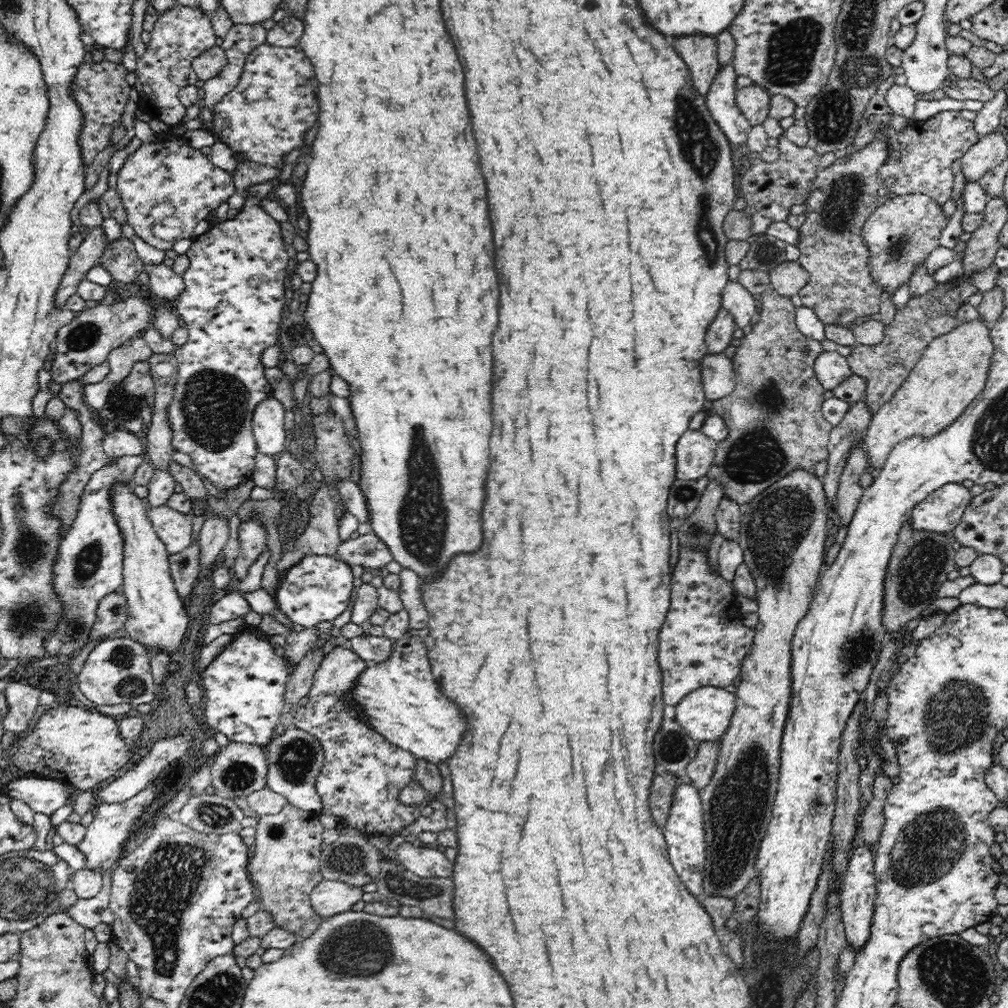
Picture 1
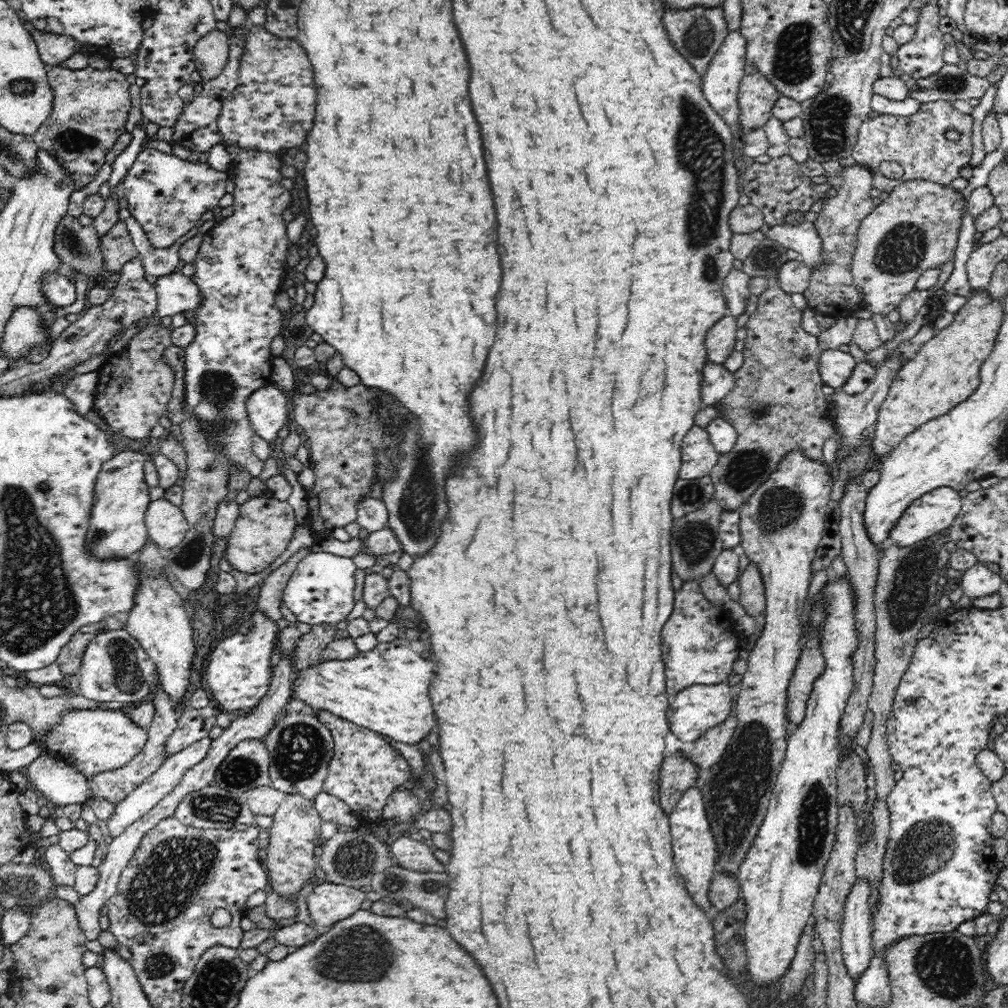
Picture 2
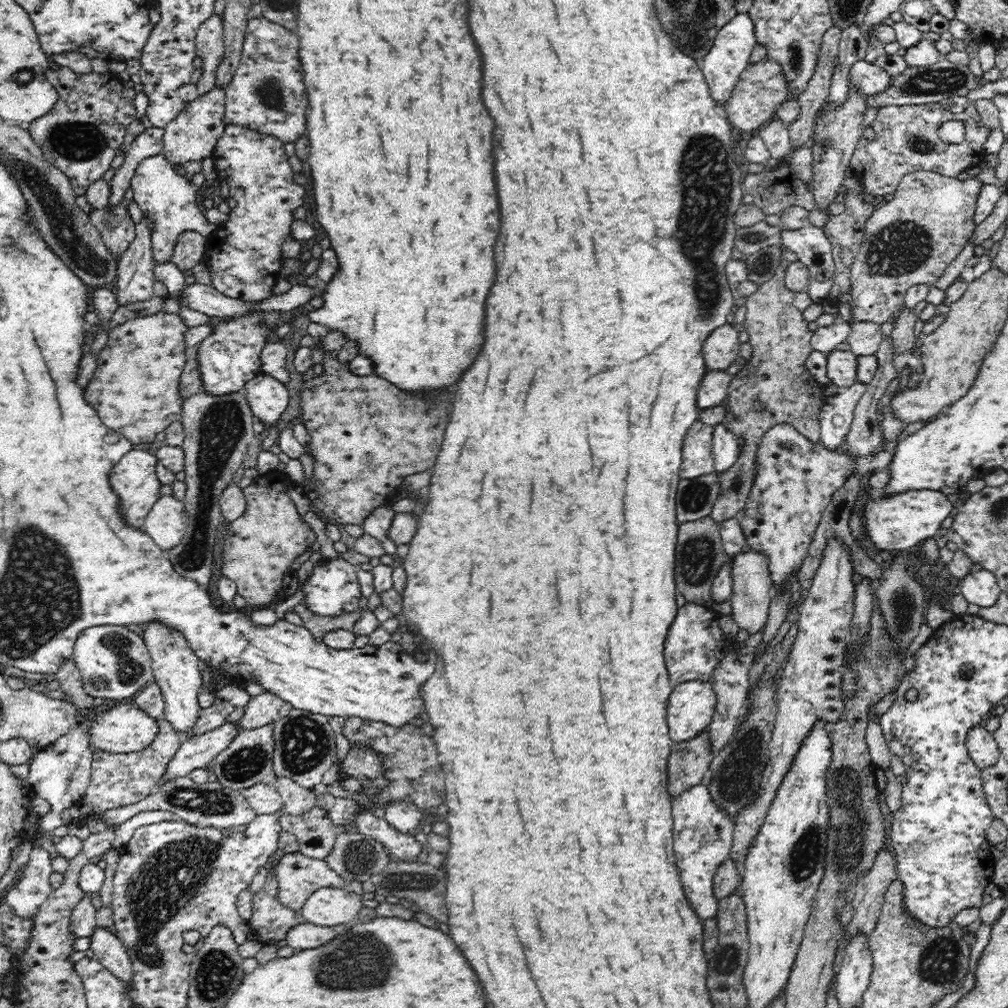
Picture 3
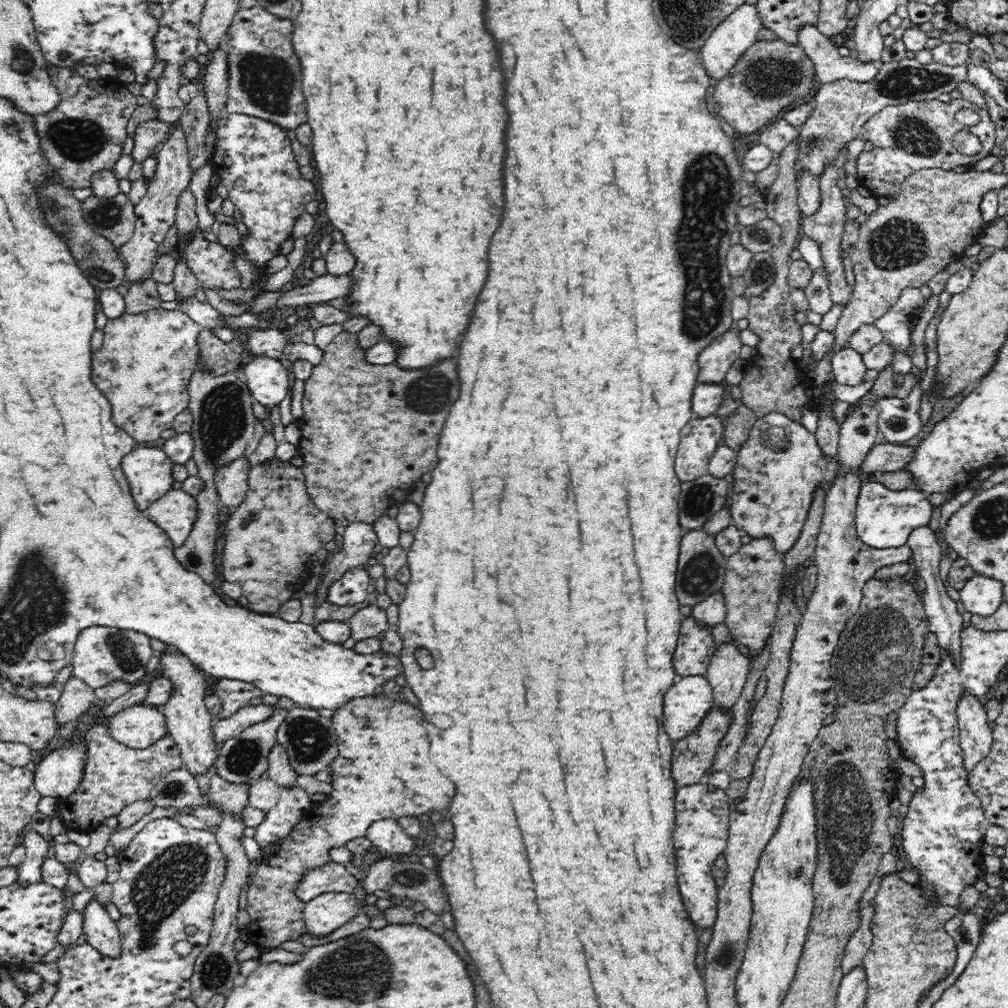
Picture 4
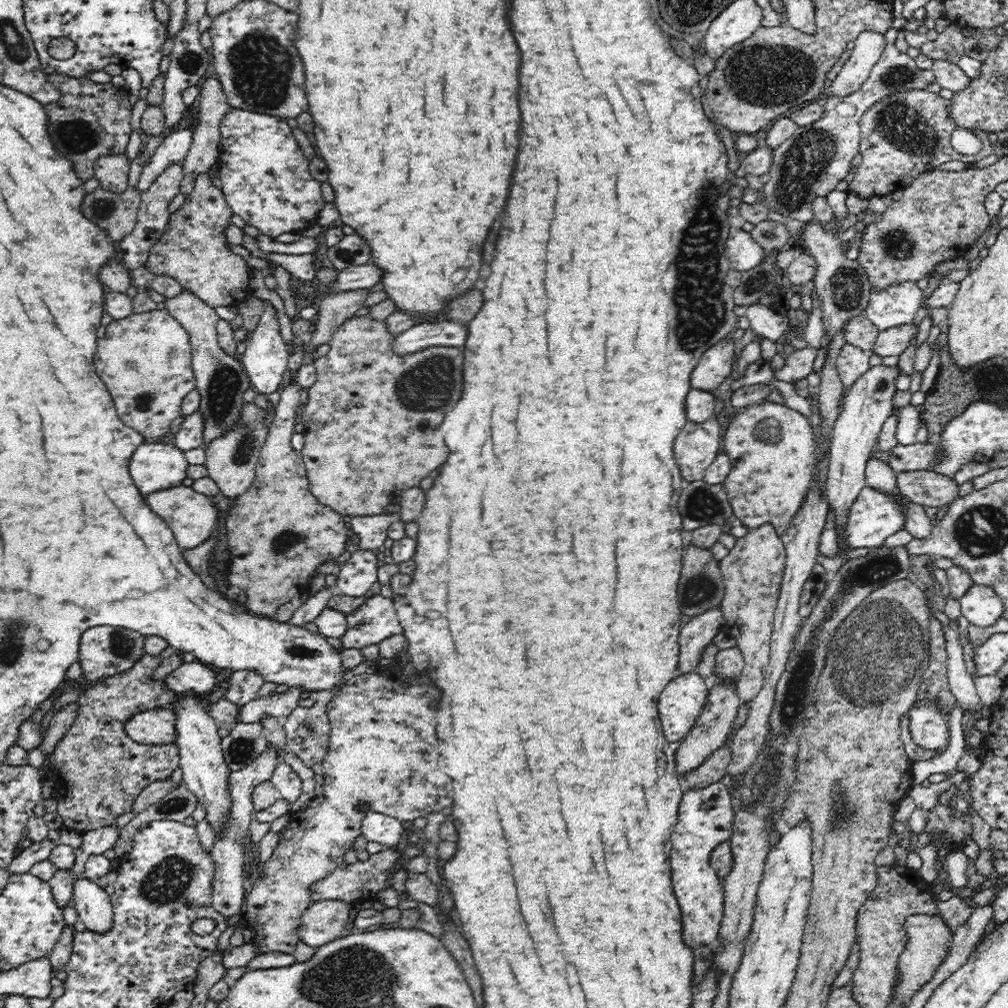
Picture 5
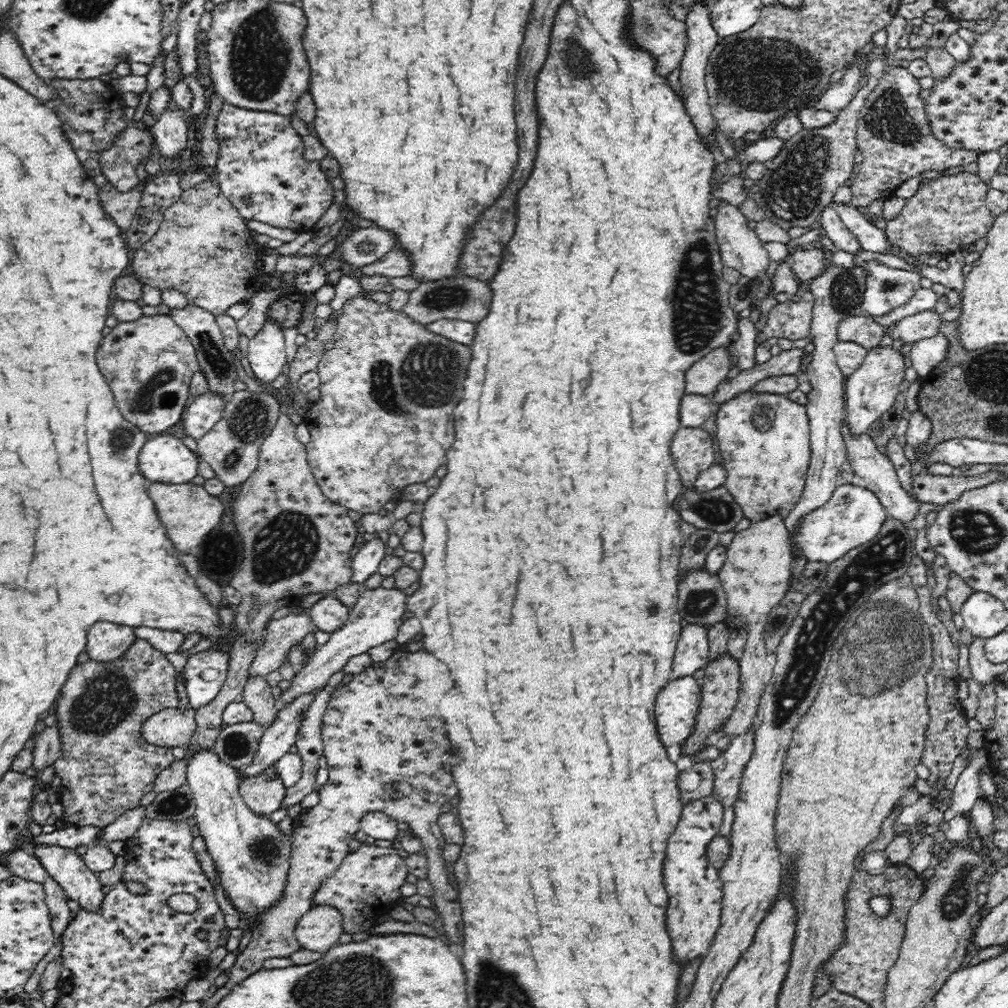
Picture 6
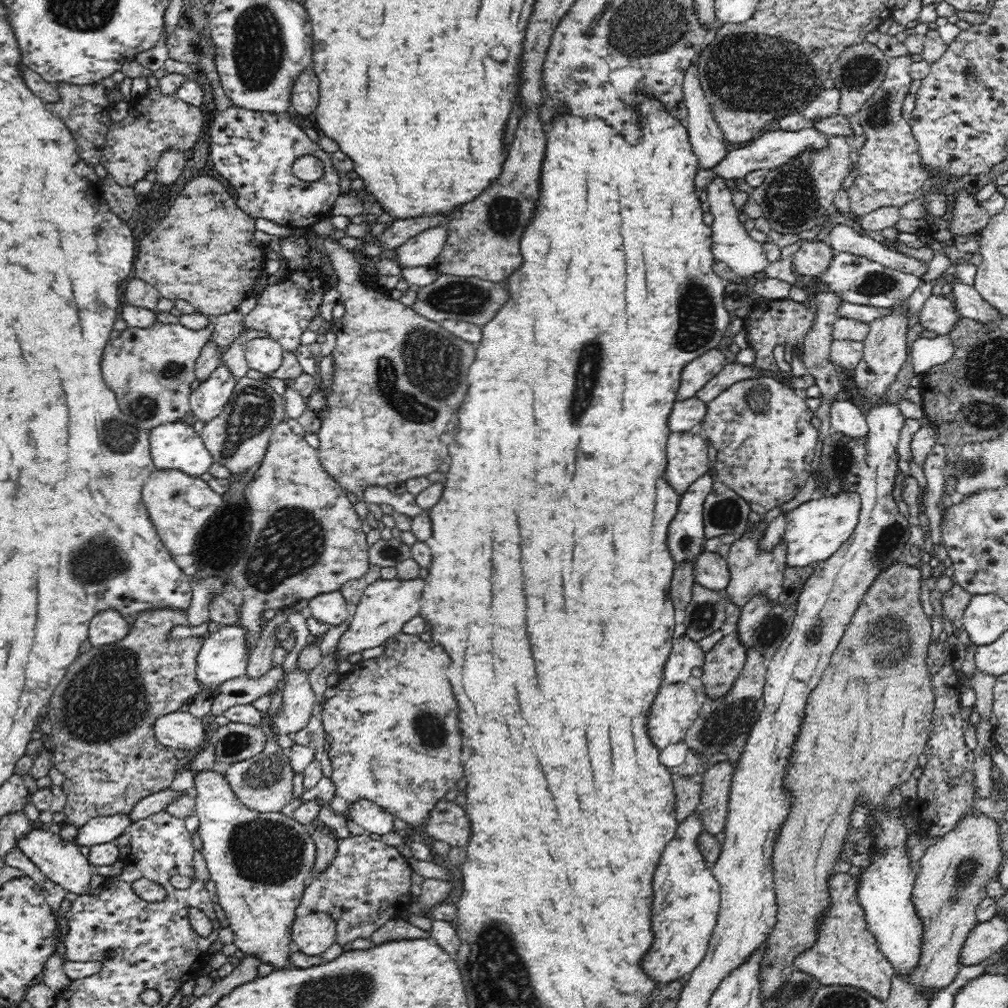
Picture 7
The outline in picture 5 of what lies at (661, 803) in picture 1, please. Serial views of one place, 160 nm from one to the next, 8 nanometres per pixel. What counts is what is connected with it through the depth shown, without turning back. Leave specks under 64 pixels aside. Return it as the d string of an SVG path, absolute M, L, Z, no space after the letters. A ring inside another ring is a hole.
M715 679L710 682L709 693L698 721L689 730L689 733L673 746L675 751L676 772L686 774L698 768L715 750L730 741L734 733L733 722L737 718L738 709L743 700L734 692L735 686Z

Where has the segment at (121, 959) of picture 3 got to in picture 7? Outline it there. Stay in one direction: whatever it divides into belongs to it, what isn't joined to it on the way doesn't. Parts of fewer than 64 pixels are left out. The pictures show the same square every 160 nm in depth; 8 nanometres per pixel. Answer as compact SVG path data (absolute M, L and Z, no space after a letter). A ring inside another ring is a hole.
M34 829L18 841L17 848L38 866L47 879L62 886L66 892L73 892L77 895L90 894L92 890L90 877L93 867L76 843L63 839L60 835L50 833L50 831Z

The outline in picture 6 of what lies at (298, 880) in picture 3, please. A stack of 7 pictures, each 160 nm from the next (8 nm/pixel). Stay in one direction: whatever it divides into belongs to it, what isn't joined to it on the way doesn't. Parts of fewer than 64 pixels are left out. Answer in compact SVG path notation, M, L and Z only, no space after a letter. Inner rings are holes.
M362 843L358 851L347 853L329 879L322 881L314 893L313 904L335 906L342 913L344 931L347 933L372 933L378 916L388 914L401 901L400 886L406 882L408 874L406 858L398 855L396 845L382 848Z

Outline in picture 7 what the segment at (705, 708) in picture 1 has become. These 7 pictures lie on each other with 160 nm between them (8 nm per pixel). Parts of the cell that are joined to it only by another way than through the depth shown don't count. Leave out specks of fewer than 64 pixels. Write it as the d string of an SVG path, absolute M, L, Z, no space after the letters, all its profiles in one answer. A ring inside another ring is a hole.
M687 683L660 687L647 724L652 742L662 750L682 741L700 710L698 696Z

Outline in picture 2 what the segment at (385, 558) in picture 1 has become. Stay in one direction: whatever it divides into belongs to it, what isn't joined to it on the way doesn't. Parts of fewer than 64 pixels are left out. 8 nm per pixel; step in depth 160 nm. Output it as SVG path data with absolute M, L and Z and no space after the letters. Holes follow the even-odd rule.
M388 526L368 533L364 538L350 538L346 542L336 540L332 536L320 538L316 540L311 548L312 553L328 552L350 559L359 554L367 554L376 558L382 556L382 554L392 554L397 550L400 550L400 543Z

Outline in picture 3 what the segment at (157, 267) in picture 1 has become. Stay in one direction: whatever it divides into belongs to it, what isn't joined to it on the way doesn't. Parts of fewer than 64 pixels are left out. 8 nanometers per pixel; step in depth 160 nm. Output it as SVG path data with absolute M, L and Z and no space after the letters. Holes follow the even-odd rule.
M196 282L184 284L180 292L168 292L162 298L164 301L172 299L180 307L196 310L210 317L240 317L253 310L253 304L233 300L222 295L212 285Z

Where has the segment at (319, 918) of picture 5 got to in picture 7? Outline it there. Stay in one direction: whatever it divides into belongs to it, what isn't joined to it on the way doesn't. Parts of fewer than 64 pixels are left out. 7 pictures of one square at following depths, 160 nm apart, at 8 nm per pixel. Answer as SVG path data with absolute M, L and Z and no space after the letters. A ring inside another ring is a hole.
M327 912L296 916L291 927L292 944L308 956L320 956L336 943L336 921Z

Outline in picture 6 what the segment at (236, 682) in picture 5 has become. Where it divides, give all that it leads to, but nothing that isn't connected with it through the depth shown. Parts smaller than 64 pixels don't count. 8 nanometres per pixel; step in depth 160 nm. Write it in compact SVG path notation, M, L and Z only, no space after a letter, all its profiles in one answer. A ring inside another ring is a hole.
M308 610L291 613L278 620L271 619L267 623L265 643L255 654L254 661L248 670L247 681L252 678L264 678L274 671L278 671L286 653L292 644L300 642L306 634L315 630L312 626Z

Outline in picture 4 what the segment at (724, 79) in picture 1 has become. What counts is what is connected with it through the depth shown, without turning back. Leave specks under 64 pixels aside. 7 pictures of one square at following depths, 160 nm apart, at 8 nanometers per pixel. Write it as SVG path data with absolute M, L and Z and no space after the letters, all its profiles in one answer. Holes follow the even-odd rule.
M744 3L739 6L734 12L731 12L708 37L708 40L702 45L698 52L699 57L702 57L702 64L705 66L705 71L710 78L714 80L722 80L729 75L731 68L738 62L748 48L756 42L756 35L760 32L762 23L758 17L755 5Z

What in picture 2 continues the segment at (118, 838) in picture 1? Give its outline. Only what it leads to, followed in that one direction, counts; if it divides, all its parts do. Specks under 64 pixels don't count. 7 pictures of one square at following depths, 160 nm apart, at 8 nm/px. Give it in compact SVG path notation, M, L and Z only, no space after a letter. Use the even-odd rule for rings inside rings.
M201 738L196 742L193 742L190 746L184 748L180 752L173 754L166 758L166 760L157 768L148 778L146 778L143 784L140 784L133 792L130 792L124 800L113 804L112 814L108 820L104 820L106 823L106 832L109 840L120 836L124 832L127 826L130 826L136 819L142 818L157 802L160 802L162 798L165 798L182 780L182 776L189 768L192 768L194 764L198 764L208 748L210 748L211 741L206 738Z

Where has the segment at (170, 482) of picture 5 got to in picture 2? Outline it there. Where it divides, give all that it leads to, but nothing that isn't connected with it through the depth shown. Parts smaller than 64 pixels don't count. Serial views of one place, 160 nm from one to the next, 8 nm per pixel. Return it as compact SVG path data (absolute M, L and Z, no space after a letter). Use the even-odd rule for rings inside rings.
M119 452L102 464L94 482L94 504L86 532L86 550L94 559L117 561L134 555L149 540L145 512L150 502L149 486L144 481L146 458L140 452Z

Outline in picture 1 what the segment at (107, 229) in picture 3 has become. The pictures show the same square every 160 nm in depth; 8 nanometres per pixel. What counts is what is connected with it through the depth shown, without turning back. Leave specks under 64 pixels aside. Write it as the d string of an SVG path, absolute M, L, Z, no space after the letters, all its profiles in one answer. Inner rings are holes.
M123 237L108 246L101 256L101 264L114 280L126 284L138 283L138 276L144 272L144 262L138 256L132 241Z

